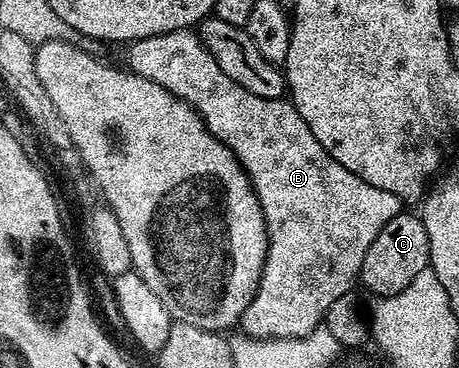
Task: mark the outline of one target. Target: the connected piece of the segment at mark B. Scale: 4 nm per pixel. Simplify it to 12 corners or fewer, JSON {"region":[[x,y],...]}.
{"region":[[199,32],[127,68],[196,110],[268,228],[249,337],[305,337],[402,212]]}

